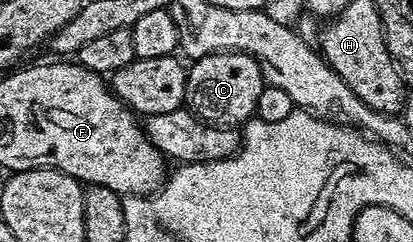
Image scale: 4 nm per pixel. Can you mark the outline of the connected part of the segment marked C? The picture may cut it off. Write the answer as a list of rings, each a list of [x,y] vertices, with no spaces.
[[[216,52],[192,61],[185,73],[185,104],[208,124],[241,126],[254,119],[259,94],[266,88],[259,62],[245,52]]]

